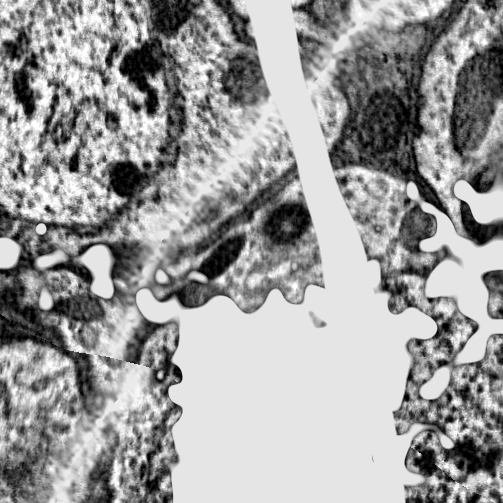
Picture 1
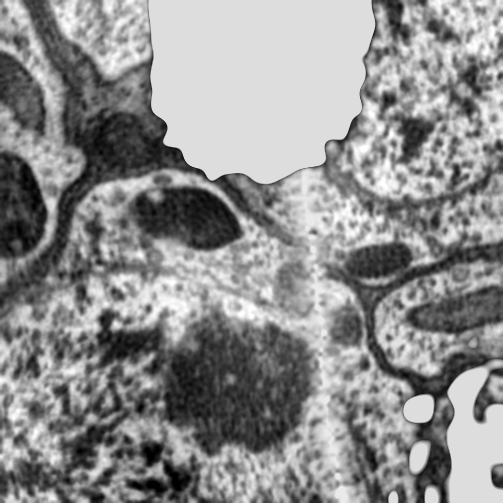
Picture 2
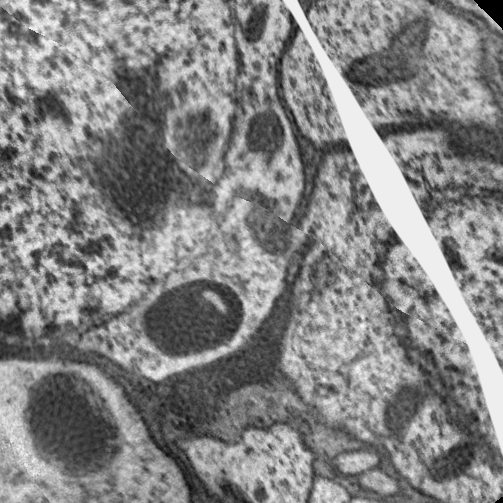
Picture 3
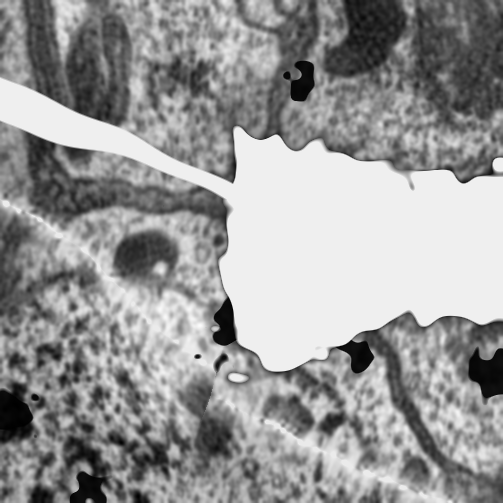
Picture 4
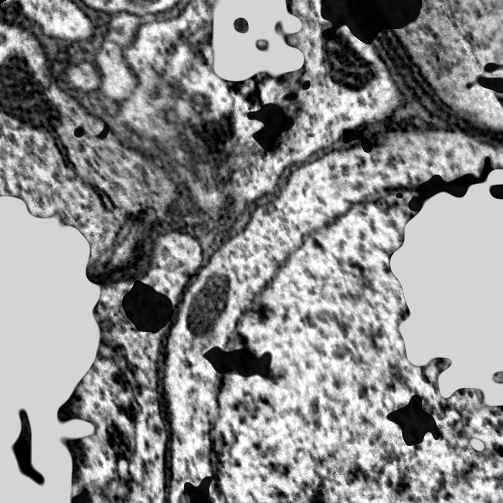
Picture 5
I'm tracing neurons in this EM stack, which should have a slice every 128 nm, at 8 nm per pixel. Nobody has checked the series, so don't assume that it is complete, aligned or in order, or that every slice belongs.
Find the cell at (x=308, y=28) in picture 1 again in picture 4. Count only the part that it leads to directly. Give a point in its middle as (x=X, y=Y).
(x=291, y=0)

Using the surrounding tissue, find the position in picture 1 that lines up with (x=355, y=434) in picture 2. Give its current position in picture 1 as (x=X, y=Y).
(x=146, y=435)

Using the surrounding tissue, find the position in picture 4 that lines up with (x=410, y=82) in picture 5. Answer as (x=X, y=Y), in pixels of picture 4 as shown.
(x=29, y=186)

